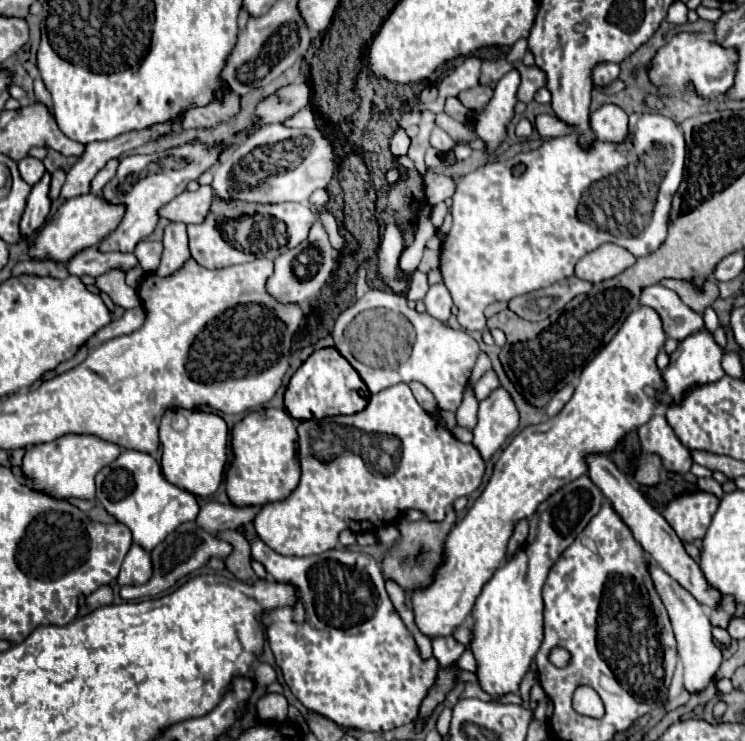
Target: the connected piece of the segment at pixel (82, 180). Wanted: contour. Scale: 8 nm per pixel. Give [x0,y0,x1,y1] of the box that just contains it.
[60,123,180,199]

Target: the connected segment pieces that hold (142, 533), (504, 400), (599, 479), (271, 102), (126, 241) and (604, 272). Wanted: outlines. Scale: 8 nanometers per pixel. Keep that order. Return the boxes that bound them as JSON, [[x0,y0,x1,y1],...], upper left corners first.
[[96,449,200,551],[472,389,518,461],[588,455,720,607],[258,83,310,125],[98,143,226,253],[574,245,634,285]]

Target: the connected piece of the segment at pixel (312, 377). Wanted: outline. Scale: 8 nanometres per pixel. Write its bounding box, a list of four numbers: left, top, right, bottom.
[284,347,370,421]

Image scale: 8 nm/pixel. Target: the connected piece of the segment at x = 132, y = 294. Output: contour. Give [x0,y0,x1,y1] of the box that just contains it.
[96,271,140,309]

